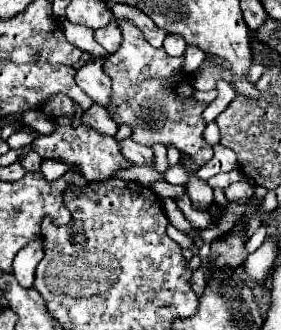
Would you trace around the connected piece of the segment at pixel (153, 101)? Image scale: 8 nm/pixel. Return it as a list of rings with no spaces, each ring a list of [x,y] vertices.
[[[114,18],[114,22],[118,24],[118,28],[122,30],[122,46],[118,52],[114,54],[108,54],[104,58],[104,72],[110,76],[112,80],[112,96],[110,96],[110,104],[108,104],[108,114],[110,118],[122,126],[130,126],[132,128],[132,140],[136,140],[138,144],[142,146],[154,146],[154,144],[164,144],[164,146],[174,146],[180,156],[182,156],[182,166],[192,174],[188,178],[188,182],[184,184],[184,190],[186,194],[190,196],[192,204],[196,208],[210,208],[214,204],[214,194],[212,194],[212,188],[208,186],[206,180],[200,180],[196,174],[198,168],[202,168],[210,158],[212,158],[212,146],[204,142],[202,138],[202,132],[206,128],[206,122],[202,118],[202,112],[206,108],[204,102],[198,102],[194,100],[194,86],[192,86],[192,78],[190,74],[184,72],[184,56],[168,56],[164,52],[164,48],[154,48],[148,40],[144,40],[142,32],[130,22],[130,20],[118,20]]]

